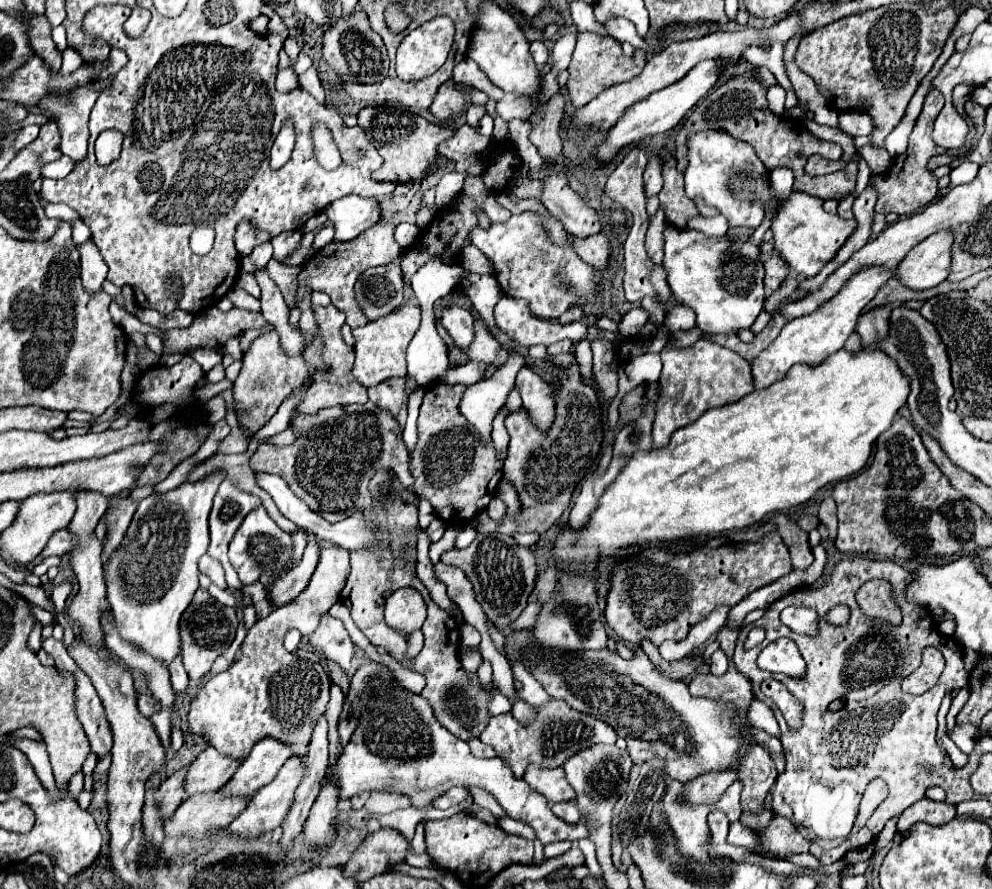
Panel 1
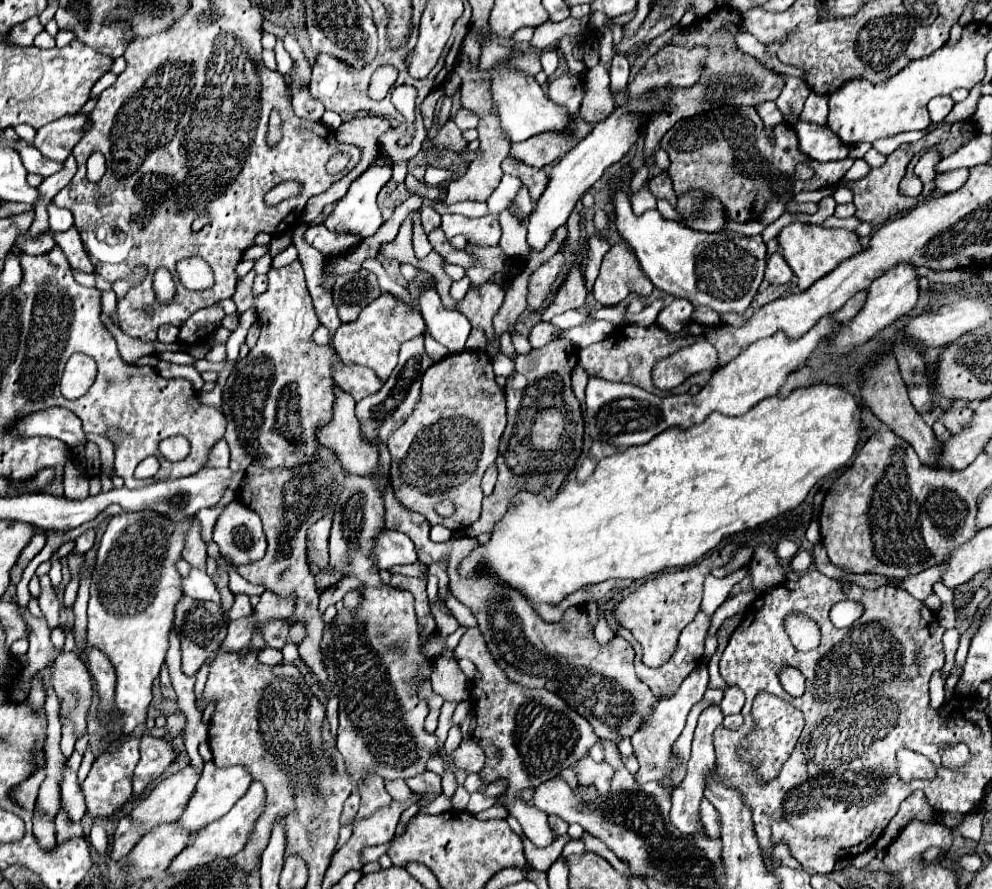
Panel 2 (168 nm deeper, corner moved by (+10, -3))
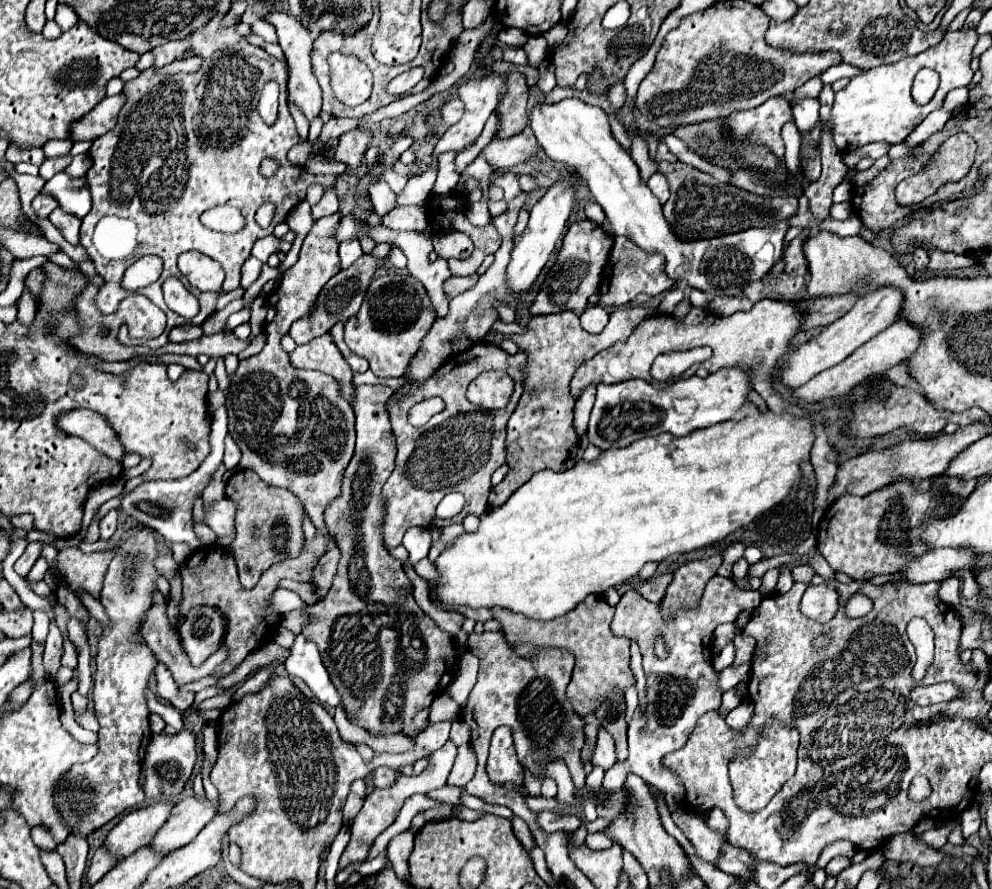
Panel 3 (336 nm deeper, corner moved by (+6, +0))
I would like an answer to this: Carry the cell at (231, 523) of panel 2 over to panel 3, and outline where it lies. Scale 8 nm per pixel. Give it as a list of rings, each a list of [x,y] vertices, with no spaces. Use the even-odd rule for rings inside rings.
[[[222,499],[222,501],[214,503],[208,509],[208,513],[204,515],[204,523],[218,537],[228,537],[228,535],[236,533],[234,519],[236,519],[236,507],[234,507],[234,501],[230,501],[230,499]]]

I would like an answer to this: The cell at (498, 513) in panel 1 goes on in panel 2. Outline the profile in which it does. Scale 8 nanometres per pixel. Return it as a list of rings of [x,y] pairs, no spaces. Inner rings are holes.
[[[492,464],[492,466],[486,470],[484,480],[482,480],[482,490],[484,490],[486,496],[492,494],[492,488],[494,488],[494,484],[496,484],[496,476],[498,476],[498,468],[496,468],[496,464]]]

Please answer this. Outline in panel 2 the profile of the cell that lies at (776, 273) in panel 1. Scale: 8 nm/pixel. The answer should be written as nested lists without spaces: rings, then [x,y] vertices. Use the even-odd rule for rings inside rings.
[[[774,252],[770,258],[768,258],[768,268],[766,268],[766,282],[768,284],[786,284],[790,282],[794,276],[794,272],[790,270],[790,266],[786,264],[786,260],[782,258],[780,252]]]

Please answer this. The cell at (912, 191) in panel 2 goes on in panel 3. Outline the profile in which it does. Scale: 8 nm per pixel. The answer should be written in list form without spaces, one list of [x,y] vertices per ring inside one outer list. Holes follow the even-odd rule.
[[[967,133],[952,135],[944,141],[944,144],[930,157],[928,163],[916,175],[912,175],[912,177],[904,179],[902,183],[898,183],[896,201],[900,205],[918,205],[926,197],[936,193],[938,187],[942,187],[942,185],[946,185],[950,181],[962,179],[968,173],[968,169],[970,169],[970,165],[974,161],[974,151],[976,151],[976,143]]]

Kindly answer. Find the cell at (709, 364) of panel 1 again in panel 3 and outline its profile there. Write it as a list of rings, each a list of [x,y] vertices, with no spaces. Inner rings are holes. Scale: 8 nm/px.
[[[696,347],[690,351],[672,351],[672,353],[662,353],[654,359],[650,375],[654,381],[670,381],[680,377],[688,367],[694,363],[702,363],[712,357],[710,347]]]

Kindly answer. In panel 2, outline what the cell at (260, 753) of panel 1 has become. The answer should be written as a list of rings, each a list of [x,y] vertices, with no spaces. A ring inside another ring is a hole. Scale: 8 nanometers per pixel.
[[[206,762],[204,770],[202,770],[202,776],[196,784],[196,790],[194,790],[184,814],[176,820],[178,826],[182,830],[190,832],[190,834],[196,834],[206,824],[224,816],[234,806],[234,802],[238,802],[238,798],[242,798],[242,794],[246,794],[248,786],[250,786],[250,774],[246,774],[246,770],[242,770],[242,766],[232,766],[232,768],[226,768],[226,770],[218,770],[212,762]]]

